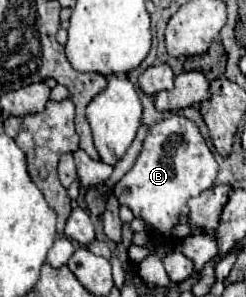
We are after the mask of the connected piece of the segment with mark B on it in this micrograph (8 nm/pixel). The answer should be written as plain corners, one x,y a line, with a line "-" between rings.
171,114
151,126
137,162
115,184
115,196
121,206
127,206
133,216
143,218
155,234
163,236
177,224
181,214
187,214
187,200
209,190
215,178
217,162
195,122
181,114

